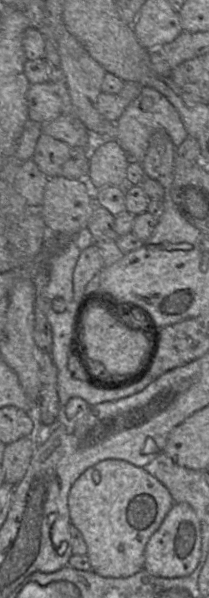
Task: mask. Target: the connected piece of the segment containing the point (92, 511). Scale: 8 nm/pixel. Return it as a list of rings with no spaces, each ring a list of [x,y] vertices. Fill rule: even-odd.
[[[105,459],[86,469],[68,494],[70,521],[81,532],[91,569],[110,578],[126,578],[143,569],[145,546],[173,506],[168,489],[144,467]]]

